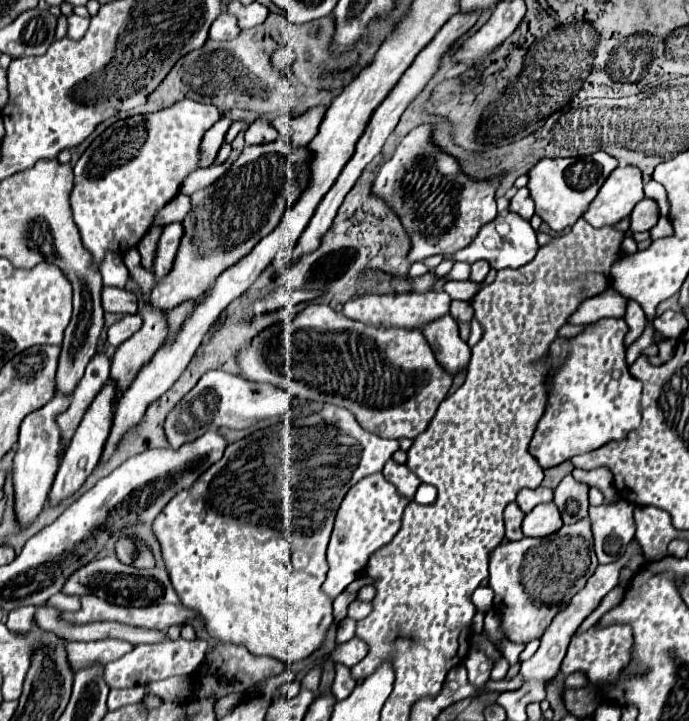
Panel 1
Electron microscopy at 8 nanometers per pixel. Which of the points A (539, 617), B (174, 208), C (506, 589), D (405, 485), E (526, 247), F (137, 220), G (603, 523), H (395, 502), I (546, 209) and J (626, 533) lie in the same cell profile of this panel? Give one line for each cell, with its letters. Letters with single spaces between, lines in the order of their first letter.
A C
B
D
E
F
G J
H
I

